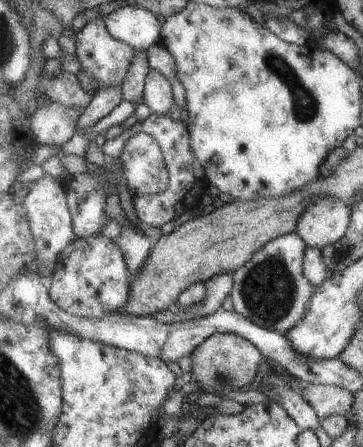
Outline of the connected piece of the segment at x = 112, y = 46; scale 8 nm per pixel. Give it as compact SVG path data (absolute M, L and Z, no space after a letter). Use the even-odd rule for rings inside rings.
M99 17L87 23L75 37L76 57L81 65L80 72L87 72L97 80L97 88L113 88L125 82L129 68L137 56L137 50L130 45L114 38L106 26L105 20Z

